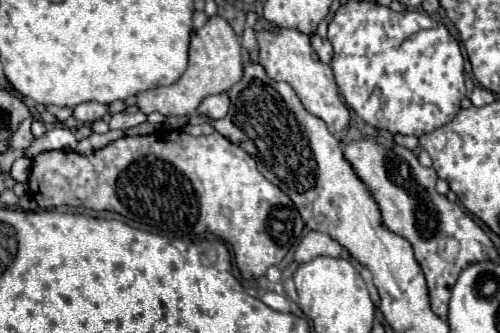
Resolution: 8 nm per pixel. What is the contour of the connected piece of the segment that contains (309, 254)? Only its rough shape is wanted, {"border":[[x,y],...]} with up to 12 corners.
{"border":[[309,231],[295,249],[295,261],[319,255],[339,257],[341,245],[327,233]]}

